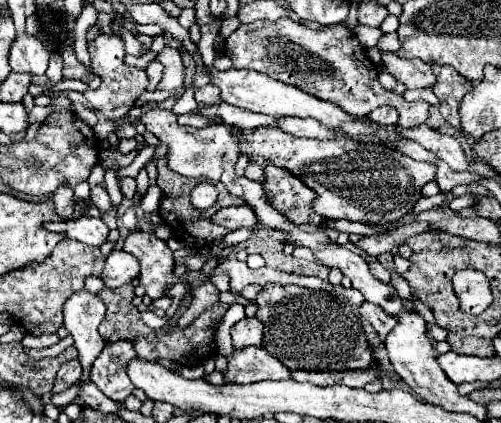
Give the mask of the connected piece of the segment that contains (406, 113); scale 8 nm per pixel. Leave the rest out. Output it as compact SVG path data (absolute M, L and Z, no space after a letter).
M290 18L256 20L252 24L240 24L224 40L222 52L232 60L234 68L264 72L274 80L298 86L306 94L334 102L352 116L366 116L382 104L394 106L398 110L400 124L404 128L420 126L430 116L428 102L406 102L402 94L388 92L380 86L376 66L368 60L366 50L360 48L356 34L344 24L332 24L324 30L312 30Z

